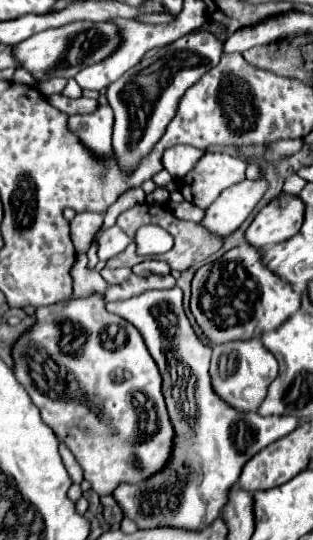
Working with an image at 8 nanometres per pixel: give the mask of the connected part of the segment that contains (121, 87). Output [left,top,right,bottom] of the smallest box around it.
[107,30,223,170]

